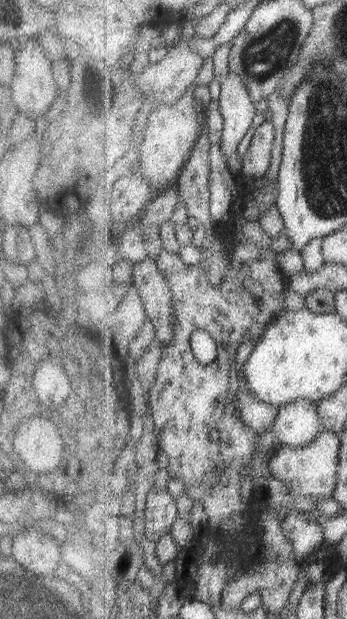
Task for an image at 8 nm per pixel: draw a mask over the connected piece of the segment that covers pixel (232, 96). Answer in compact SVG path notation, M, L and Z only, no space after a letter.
M229 71L222 81L219 100L220 112L224 119L222 151L227 161L227 158L237 152L241 139L251 129L257 109L255 109L255 102L251 100L249 88L235 72Z

